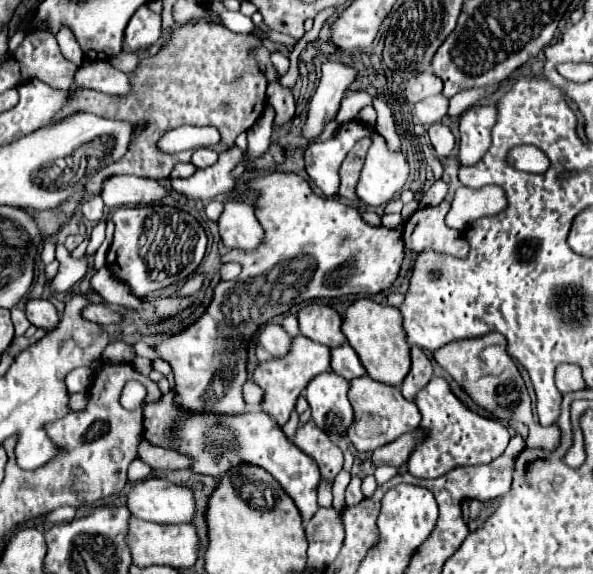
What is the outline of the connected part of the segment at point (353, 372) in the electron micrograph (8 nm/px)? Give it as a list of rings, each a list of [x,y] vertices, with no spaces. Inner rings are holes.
[[[344,342],[338,348],[332,348],[330,354],[332,354],[332,370],[336,374],[344,376],[346,380],[352,380],[356,376],[364,376],[366,374],[366,370],[360,366],[360,360],[358,360],[354,348],[348,342]]]

